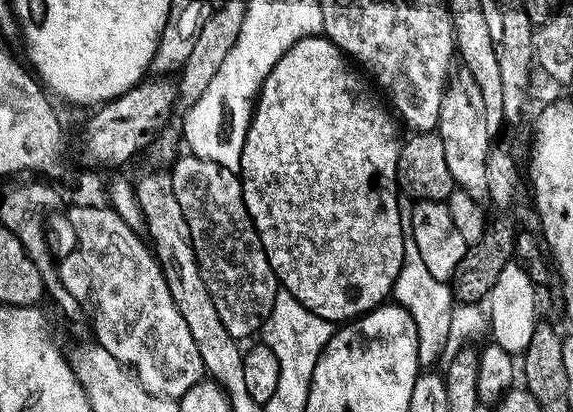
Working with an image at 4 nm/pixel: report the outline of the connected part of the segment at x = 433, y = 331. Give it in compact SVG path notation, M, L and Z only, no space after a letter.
M407 203L400 204L399 212L401 213L403 241L402 265L391 295L394 302L405 308L413 317L418 331L418 361L420 366L427 367L440 360L445 342L447 342L455 298L450 284L437 281L433 273L426 268L425 261L418 252L417 243L413 239L412 206Z

